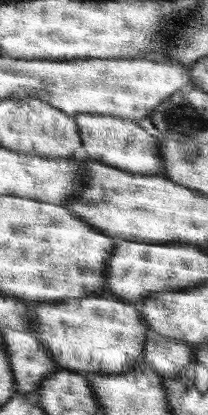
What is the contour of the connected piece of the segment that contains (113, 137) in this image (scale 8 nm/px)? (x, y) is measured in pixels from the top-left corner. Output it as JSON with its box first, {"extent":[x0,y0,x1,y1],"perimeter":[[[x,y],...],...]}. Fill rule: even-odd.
{"extent":[74,113,163,174],"perimeter":[[[80,113],[74,116],[81,130],[82,155],[88,159],[138,174],[159,174],[163,169],[159,138],[147,133],[135,120],[114,115]]]}

